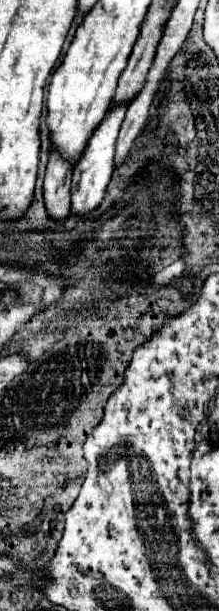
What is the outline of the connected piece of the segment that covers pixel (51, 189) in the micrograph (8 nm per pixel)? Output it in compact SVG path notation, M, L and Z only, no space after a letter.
M55 150L49 154L45 184L43 184L43 198L45 208L51 220L65 222L71 208L71 174L73 166L67 164Z

